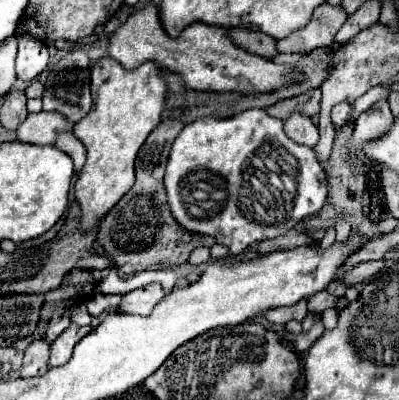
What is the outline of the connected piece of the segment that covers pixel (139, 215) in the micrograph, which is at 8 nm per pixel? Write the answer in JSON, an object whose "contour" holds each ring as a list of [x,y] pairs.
{"contour":[[[163,120],[149,134],[135,160],[137,180],[133,188],[111,208],[111,212],[103,218],[99,226],[97,242],[115,260],[117,268],[121,268],[127,274],[139,268],[147,268],[151,264],[181,264],[189,260],[189,254],[195,246],[215,244],[215,238],[209,238],[205,234],[189,234],[187,230],[181,230],[167,204],[167,194],[163,188],[165,166],[171,152],[171,144],[183,126],[185,124],[181,120]]]}

